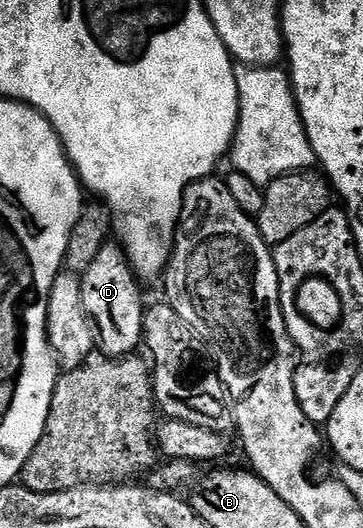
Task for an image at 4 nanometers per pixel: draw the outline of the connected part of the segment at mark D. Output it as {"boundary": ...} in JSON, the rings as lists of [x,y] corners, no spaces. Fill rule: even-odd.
{"boundary":[[[107,242],[103,250],[99,250],[95,262],[91,262],[91,266],[87,266],[87,270],[80,273],[80,278],[83,310],[87,310],[93,330],[97,334],[96,351],[111,360],[134,355],[138,351],[137,347],[140,344],[142,347],[143,344],[147,304],[146,301],[141,301],[142,285],[129,264],[124,247]]]}

